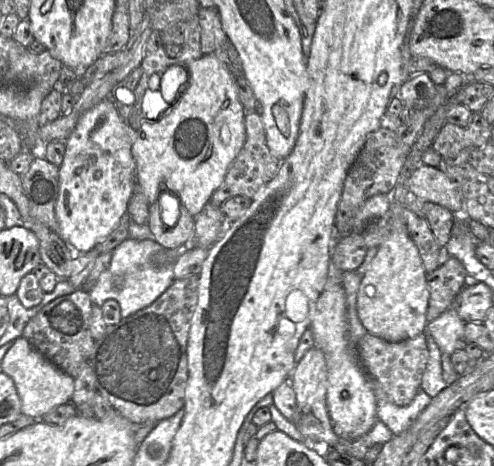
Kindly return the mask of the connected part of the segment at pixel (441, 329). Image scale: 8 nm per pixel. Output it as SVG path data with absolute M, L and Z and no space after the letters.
M453 305L433 321L427 323L425 332L431 335L441 352L451 355L458 349L463 349L464 328L463 321Z

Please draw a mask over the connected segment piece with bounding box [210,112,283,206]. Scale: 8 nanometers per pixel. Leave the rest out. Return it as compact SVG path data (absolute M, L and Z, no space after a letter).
M246 112L245 118L246 139L245 142L228 168L220 187L212 194L210 202L215 206L221 206L223 202L233 196L247 196L253 198L279 171L280 160L270 153L266 144L265 131L260 114Z

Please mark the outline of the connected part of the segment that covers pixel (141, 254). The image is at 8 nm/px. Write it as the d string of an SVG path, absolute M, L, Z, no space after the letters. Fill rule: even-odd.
M127 238L113 251L110 266L102 272L96 285L88 292L93 305L102 306L106 300L114 299L120 305L121 317L126 318L146 308L159 298L173 283L173 264L153 266L153 255L164 248L153 239L135 240ZM113 276L124 277L122 288L112 288Z

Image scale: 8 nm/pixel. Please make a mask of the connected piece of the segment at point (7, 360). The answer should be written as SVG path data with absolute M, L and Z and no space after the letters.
M22 336L15 339L6 352L1 361L1 371L14 381L21 400L22 413L35 420L40 420L52 409L71 402L75 379L45 358Z

